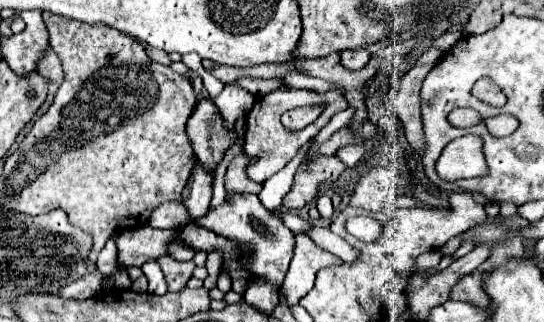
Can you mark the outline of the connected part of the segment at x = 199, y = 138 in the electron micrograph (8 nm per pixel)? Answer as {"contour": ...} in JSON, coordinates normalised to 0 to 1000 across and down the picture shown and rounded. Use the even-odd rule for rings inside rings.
{"contour":[[[368,311],[346,373],[346,422],[371,522],[393,547],[419,460],[434,441],[434,404],[412,391],[412,366],[390,311]]]}

